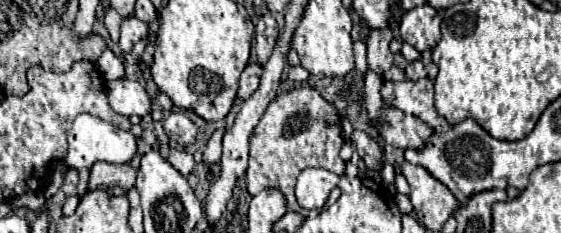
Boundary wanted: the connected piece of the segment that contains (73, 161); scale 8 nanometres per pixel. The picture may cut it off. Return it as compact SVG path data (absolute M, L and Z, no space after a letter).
M79 114L73 122L73 128L69 132L69 154L65 158L67 166L75 168L79 172L79 196L87 190L89 170L95 162L109 162L109 164L129 164L131 158L137 152L137 142L131 132L125 132L109 122L103 122L97 116L91 114Z

